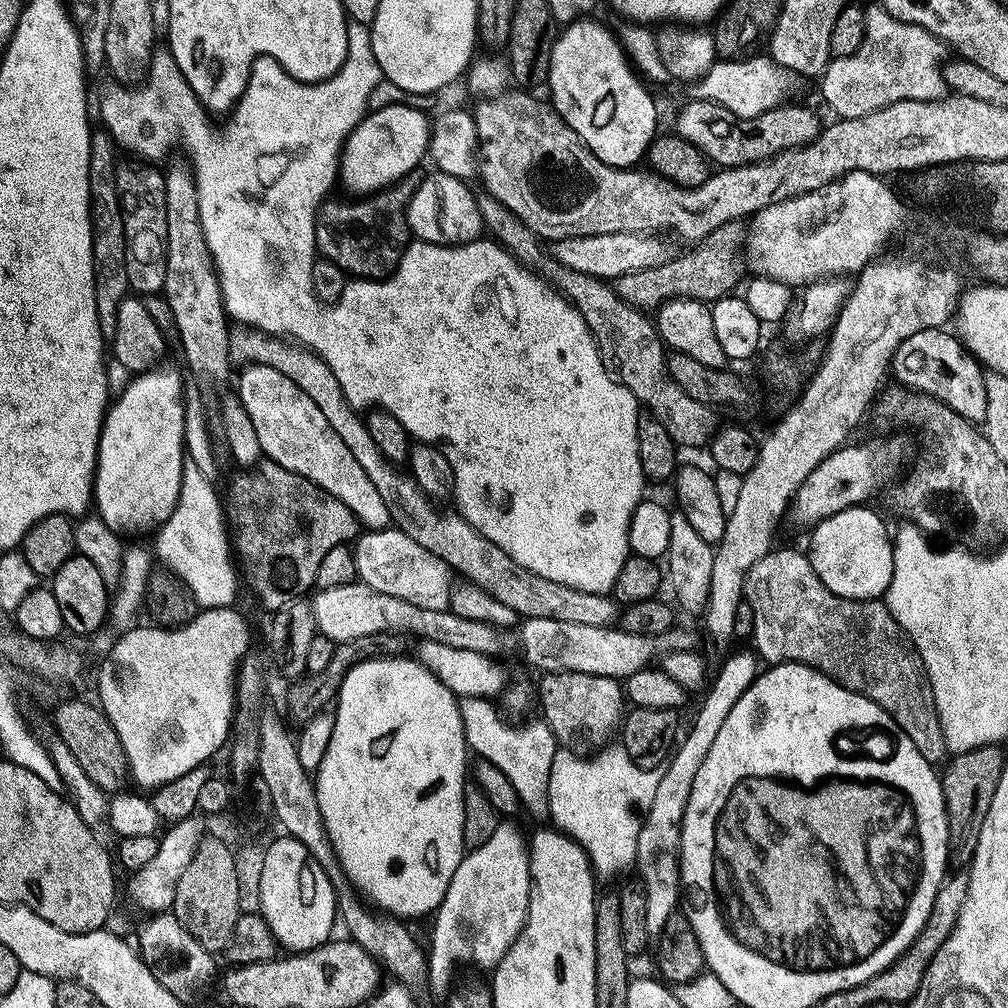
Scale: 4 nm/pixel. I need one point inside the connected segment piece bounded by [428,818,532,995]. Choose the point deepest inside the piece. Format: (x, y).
(482, 913)

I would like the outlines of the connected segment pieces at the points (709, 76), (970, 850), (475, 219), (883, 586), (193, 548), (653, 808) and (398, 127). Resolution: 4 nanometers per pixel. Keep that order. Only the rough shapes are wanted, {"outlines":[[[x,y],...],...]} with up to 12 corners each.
{"outlines":[[[772,57],[716,61],[691,87],[743,120],[800,78]],[[1003,747],[951,757],[942,772],[950,856],[971,865],[1006,761]],[[436,170],[407,206],[421,243],[468,244],[484,232],[479,199]],[[868,506],[811,529],[806,555],[834,594],[880,600],[890,528]],[[185,459],[159,563],[201,609],[237,603],[226,508]],[[720,670],[656,782],[636,843],[653,933],[682,900],[680,835],[694,778],[758,675]],[[405,104],[369,111],[344,141],[339,183],[381,191],[415,171],[431,123]]]}

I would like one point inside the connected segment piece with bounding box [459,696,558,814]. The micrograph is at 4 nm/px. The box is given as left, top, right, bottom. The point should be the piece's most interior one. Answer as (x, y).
(524, 752)

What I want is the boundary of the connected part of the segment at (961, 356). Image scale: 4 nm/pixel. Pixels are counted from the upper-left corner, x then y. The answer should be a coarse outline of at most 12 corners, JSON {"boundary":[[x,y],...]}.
{"boundary":[[910,334],[892,356],[905,389],[987,418],[986,372],[959,335]]}

